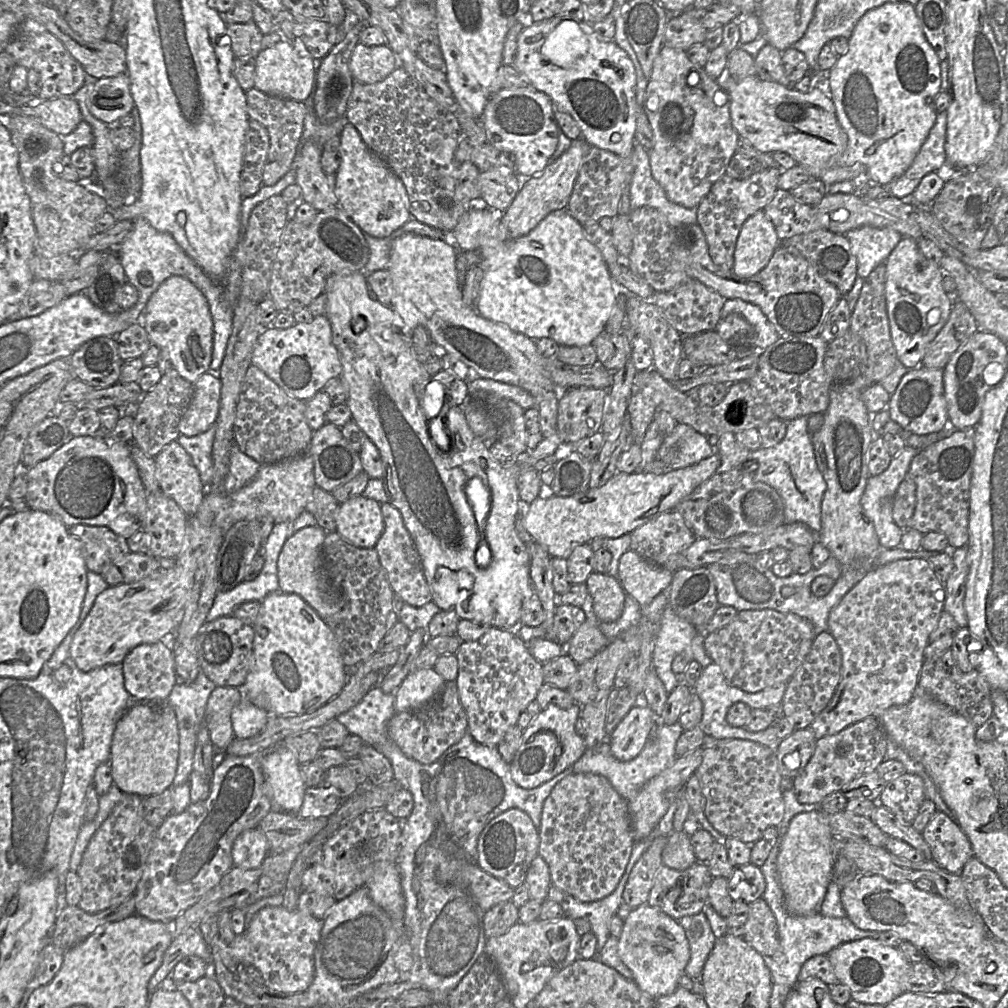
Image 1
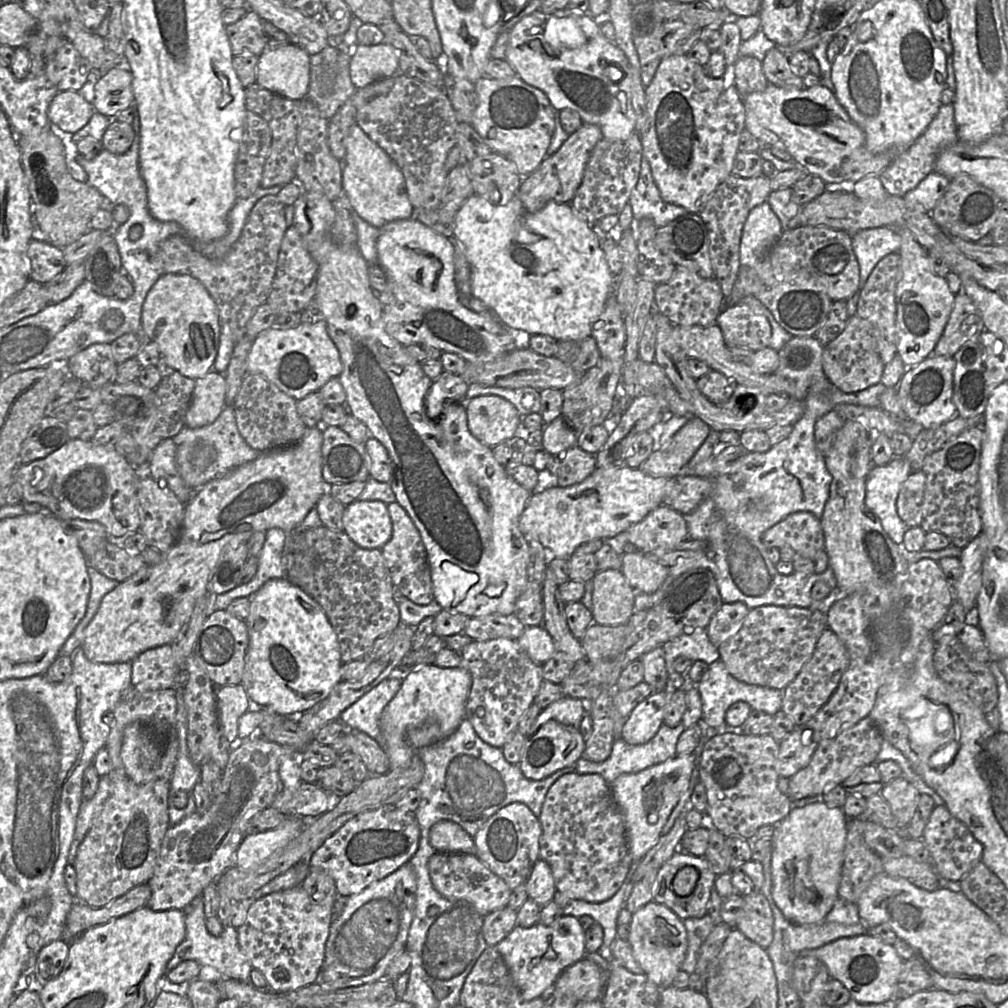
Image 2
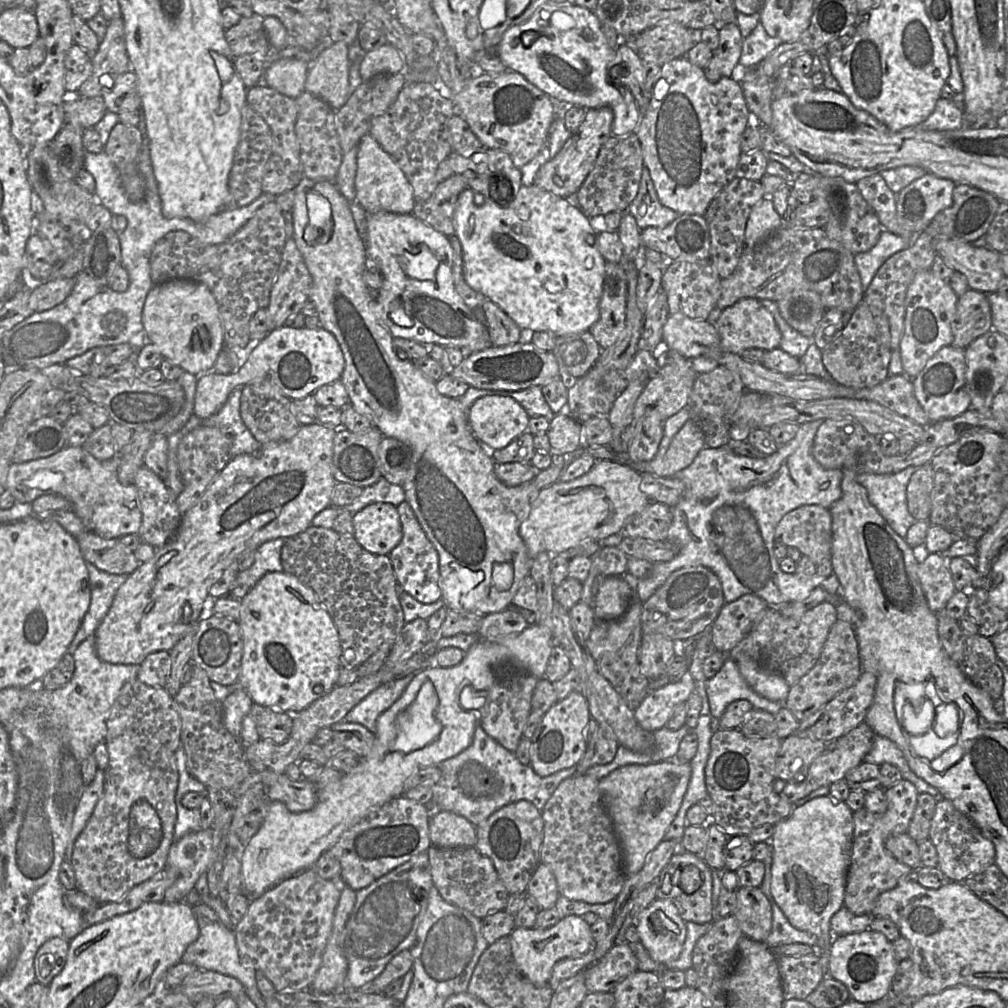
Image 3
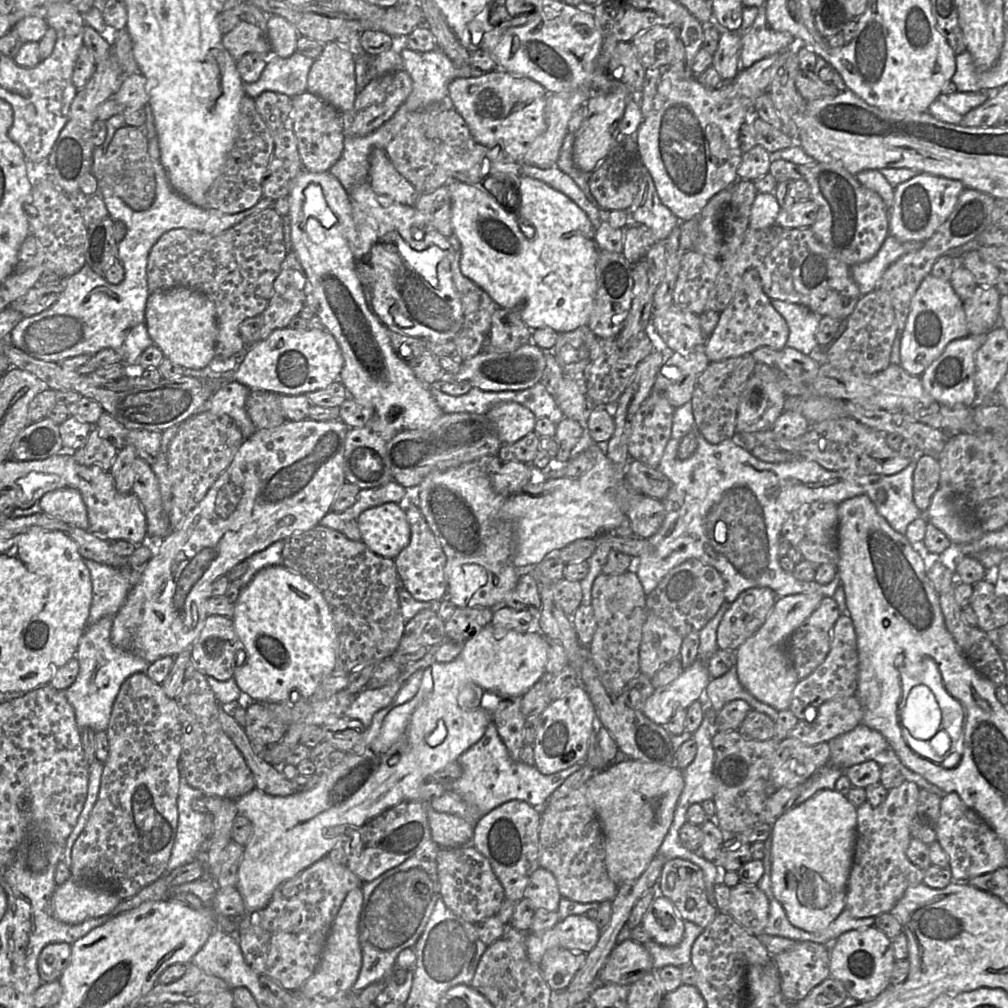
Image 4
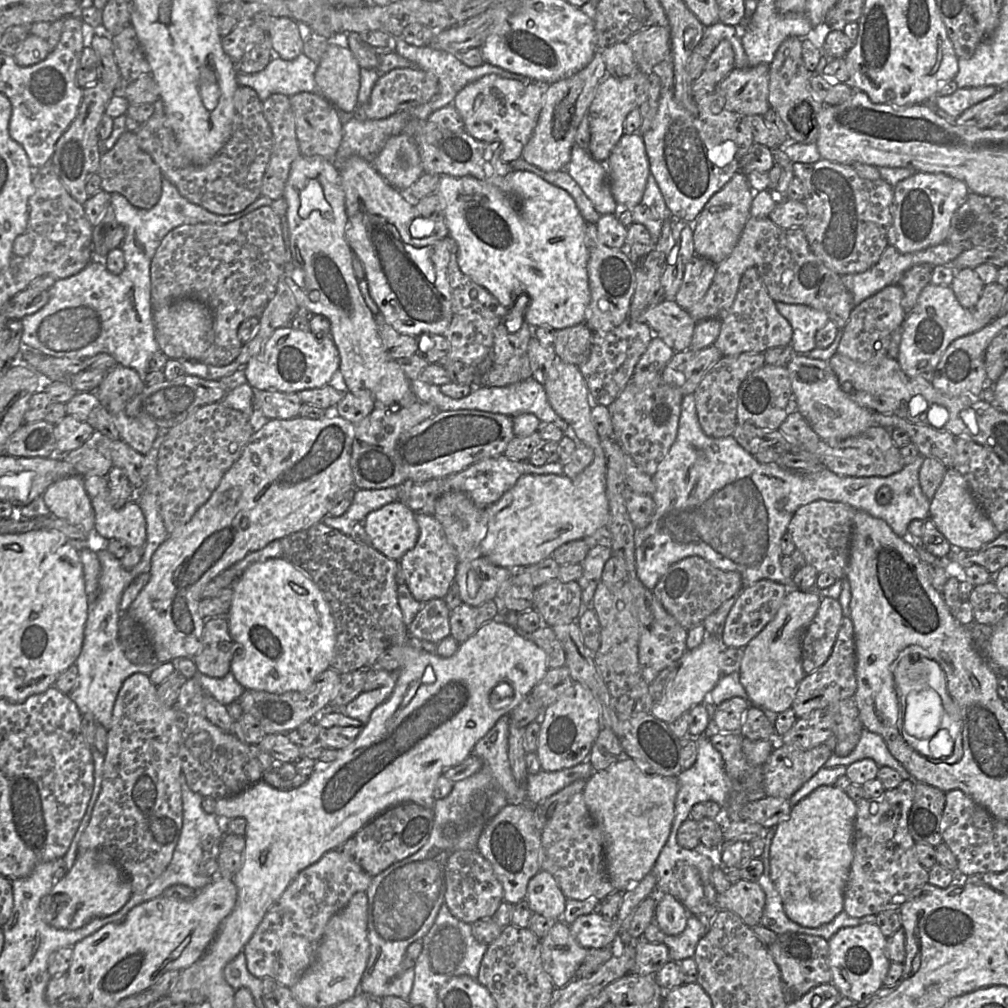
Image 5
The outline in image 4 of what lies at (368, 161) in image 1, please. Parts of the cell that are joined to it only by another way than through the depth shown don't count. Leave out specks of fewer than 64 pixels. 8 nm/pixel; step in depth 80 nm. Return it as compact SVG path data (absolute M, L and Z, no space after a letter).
M375 148L369 161L368 182L378 195L387 196L400 204L415 205L420 194L411 182L396 170L384 149Z

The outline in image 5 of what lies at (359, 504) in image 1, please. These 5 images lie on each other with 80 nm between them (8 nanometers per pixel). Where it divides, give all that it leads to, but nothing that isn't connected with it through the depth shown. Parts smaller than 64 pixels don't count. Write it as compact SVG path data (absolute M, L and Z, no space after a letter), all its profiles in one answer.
M398 500L370 512L364 519L363 526L371 539L371 546L397 561L415 547L420 534L416 513Z

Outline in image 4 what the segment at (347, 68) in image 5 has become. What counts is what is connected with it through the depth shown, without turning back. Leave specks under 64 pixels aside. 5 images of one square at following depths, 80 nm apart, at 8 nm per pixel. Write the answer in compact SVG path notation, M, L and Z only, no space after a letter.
M336 41L325 44L324 50L314 60L308 74L307 92L317 95L339 112L351 110L357 95L355 57Z

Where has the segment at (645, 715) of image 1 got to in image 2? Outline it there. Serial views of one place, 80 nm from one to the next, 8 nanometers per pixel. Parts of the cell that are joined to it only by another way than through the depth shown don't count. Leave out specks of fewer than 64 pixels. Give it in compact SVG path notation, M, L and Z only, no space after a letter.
M654 692L639 703L628 716L621 739L630 745L641 745L652 739L663 724L665 707L672 693Z

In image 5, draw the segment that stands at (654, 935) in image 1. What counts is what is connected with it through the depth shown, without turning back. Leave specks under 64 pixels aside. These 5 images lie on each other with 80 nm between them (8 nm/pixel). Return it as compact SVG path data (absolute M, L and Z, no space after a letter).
M654 891L650 896L656 900L654 923L669 936L680 934L686 927L689 912L670 894Z

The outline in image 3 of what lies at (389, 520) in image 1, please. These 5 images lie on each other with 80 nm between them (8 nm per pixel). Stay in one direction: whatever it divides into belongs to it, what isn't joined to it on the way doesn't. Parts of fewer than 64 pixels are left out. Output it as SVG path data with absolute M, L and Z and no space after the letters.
M404 501L397 506L397 510L400 516L403 537L401 542L389 554L397 582L405 592L419 602L431 604L442 600L442 591L439 585L438 552L424 532L411 506Z

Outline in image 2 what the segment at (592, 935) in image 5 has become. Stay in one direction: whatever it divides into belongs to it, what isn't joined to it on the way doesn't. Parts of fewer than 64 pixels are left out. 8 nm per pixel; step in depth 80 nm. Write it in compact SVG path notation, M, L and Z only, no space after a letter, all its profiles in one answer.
M563 915L548 925L537 923L529 928L517 925L495 948L503 957L522 998L531 1001L546 995L565 969L585 957L585 931L578 918Z

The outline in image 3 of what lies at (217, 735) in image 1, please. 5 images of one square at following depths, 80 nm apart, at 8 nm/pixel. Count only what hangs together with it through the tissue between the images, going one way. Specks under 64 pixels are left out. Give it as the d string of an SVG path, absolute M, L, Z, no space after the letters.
M236 686L221 704L226 729L233 737L239 739L242 720L250 714L253 705L251 697L242 687Z

